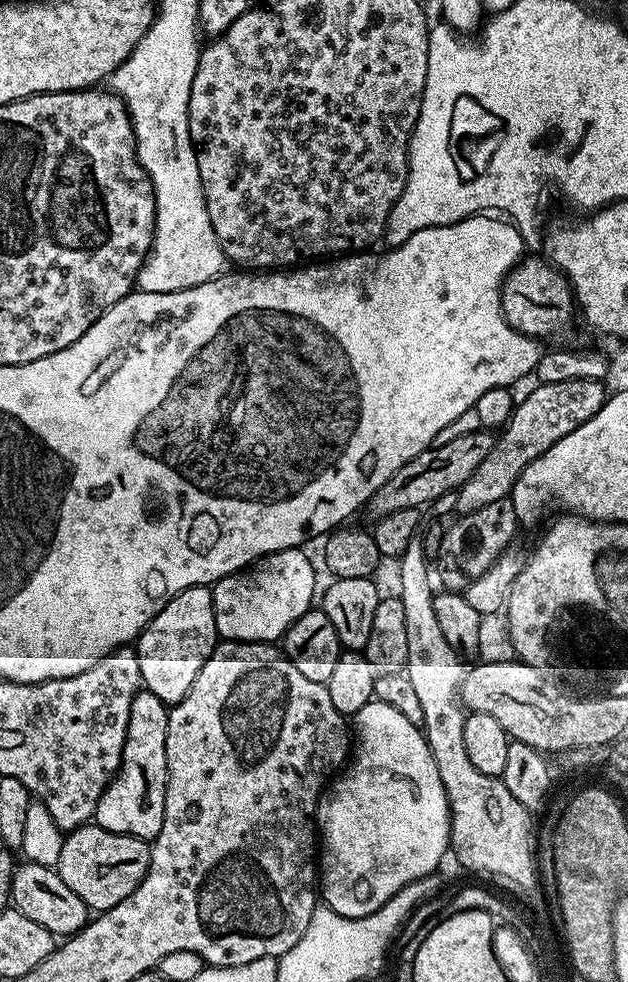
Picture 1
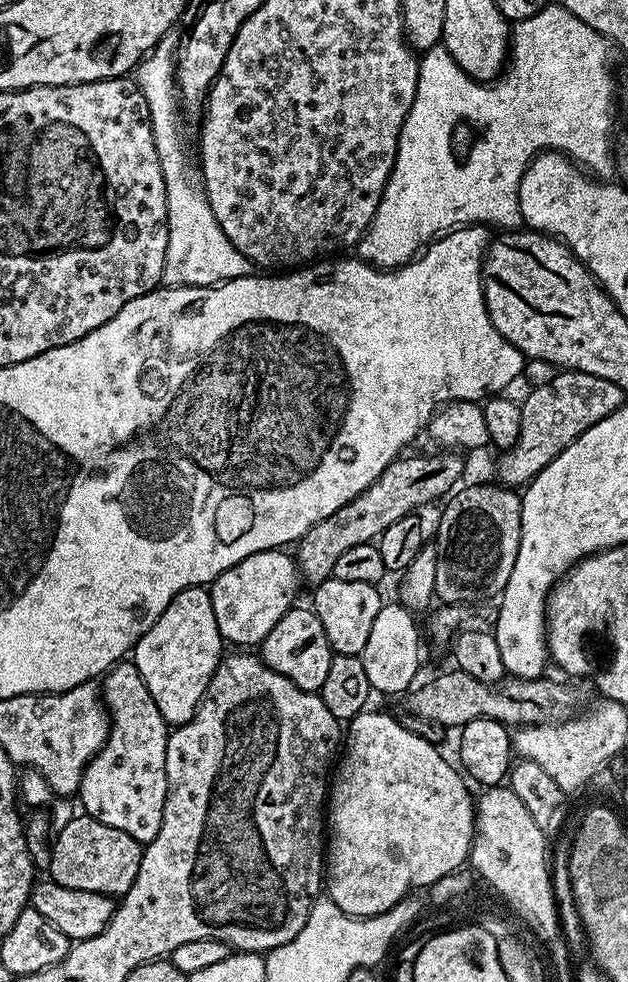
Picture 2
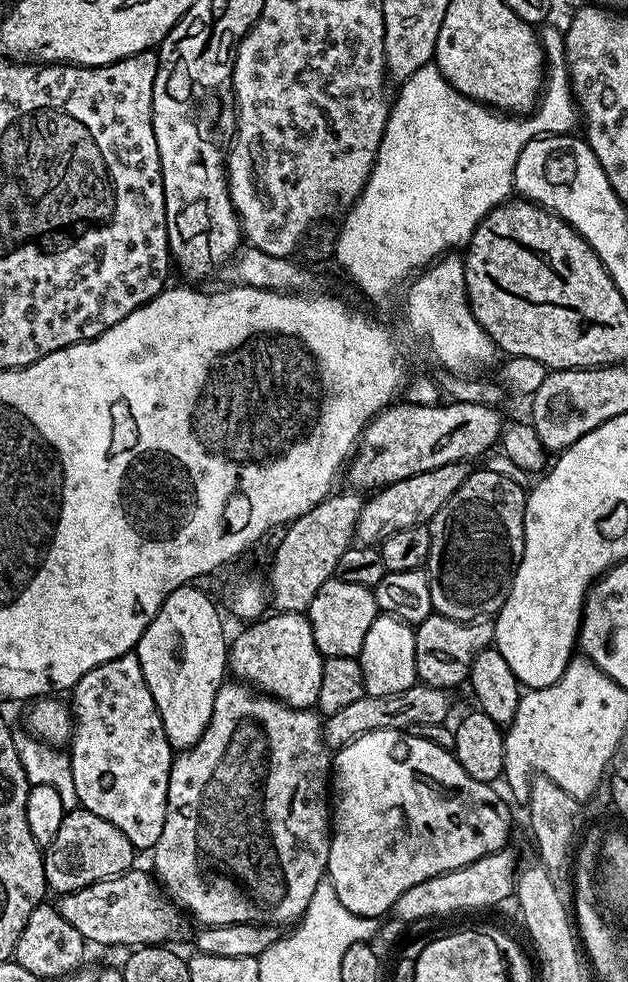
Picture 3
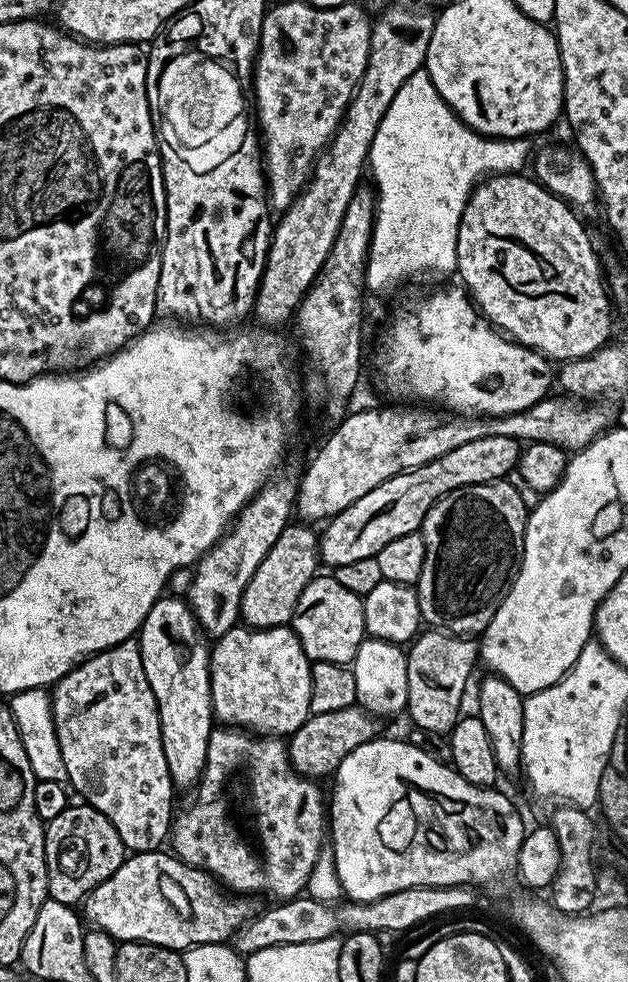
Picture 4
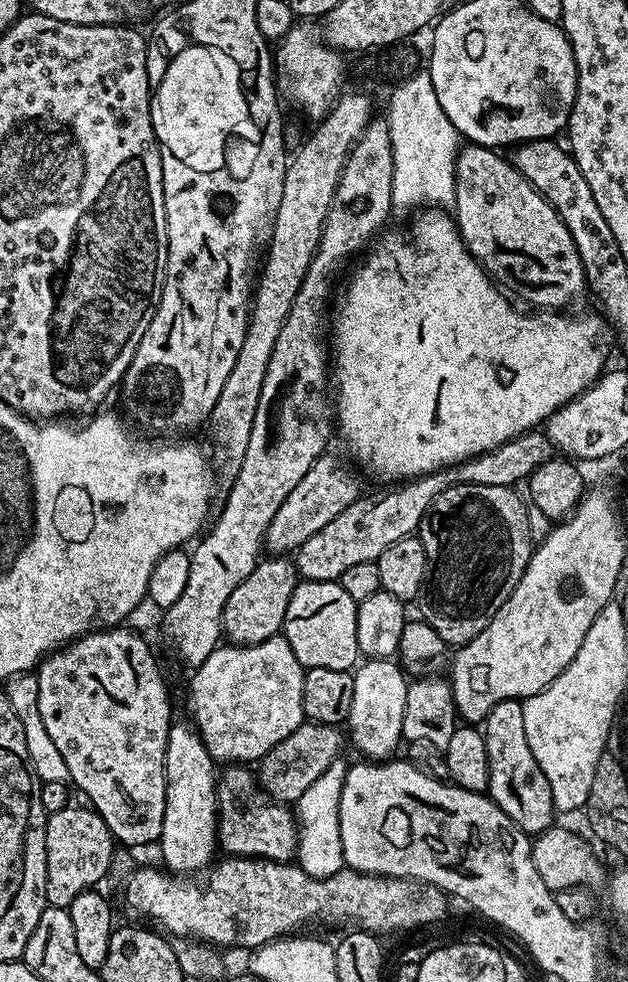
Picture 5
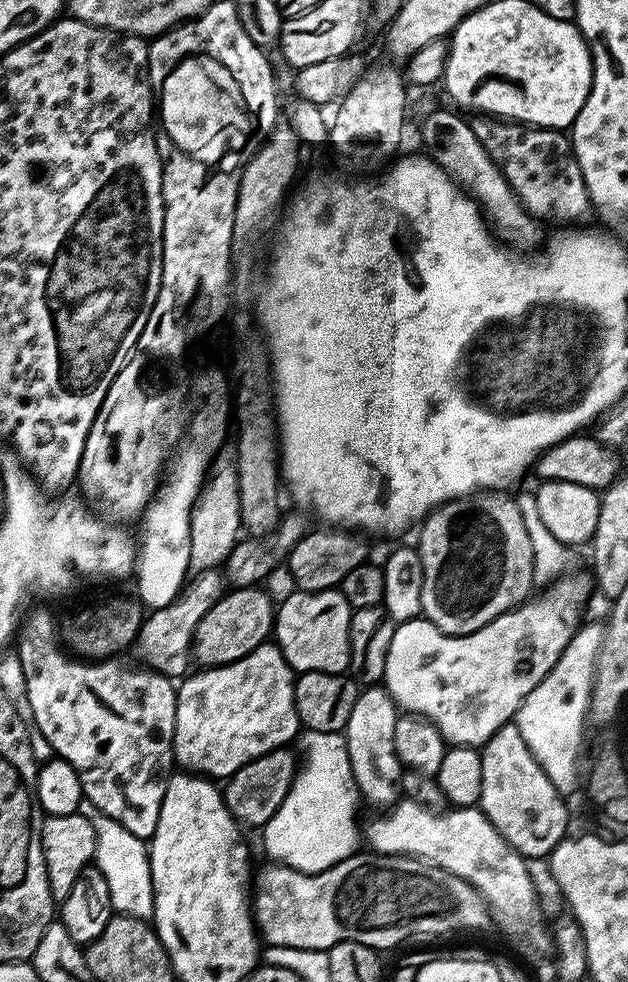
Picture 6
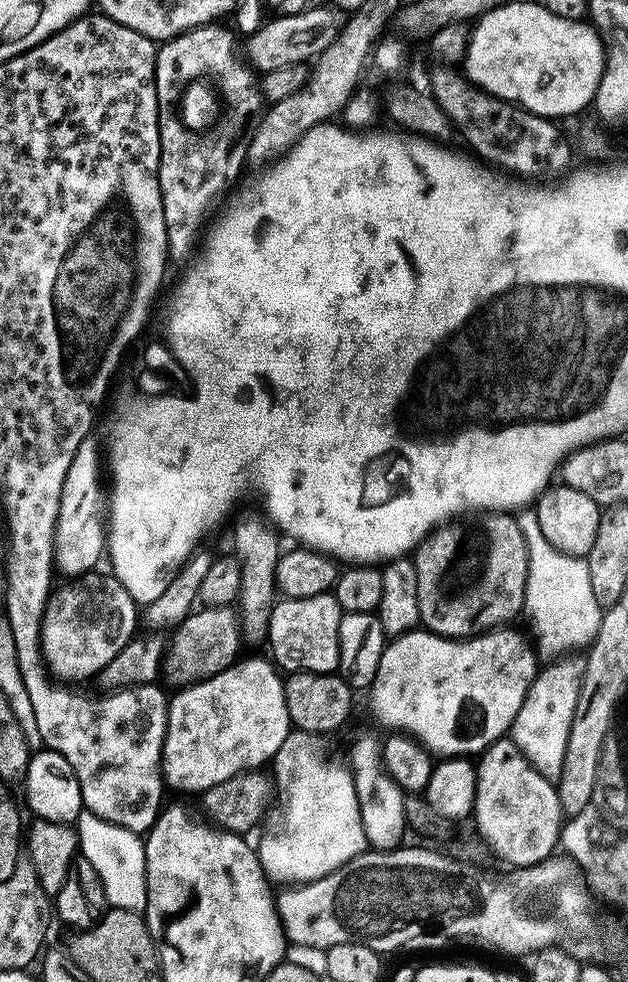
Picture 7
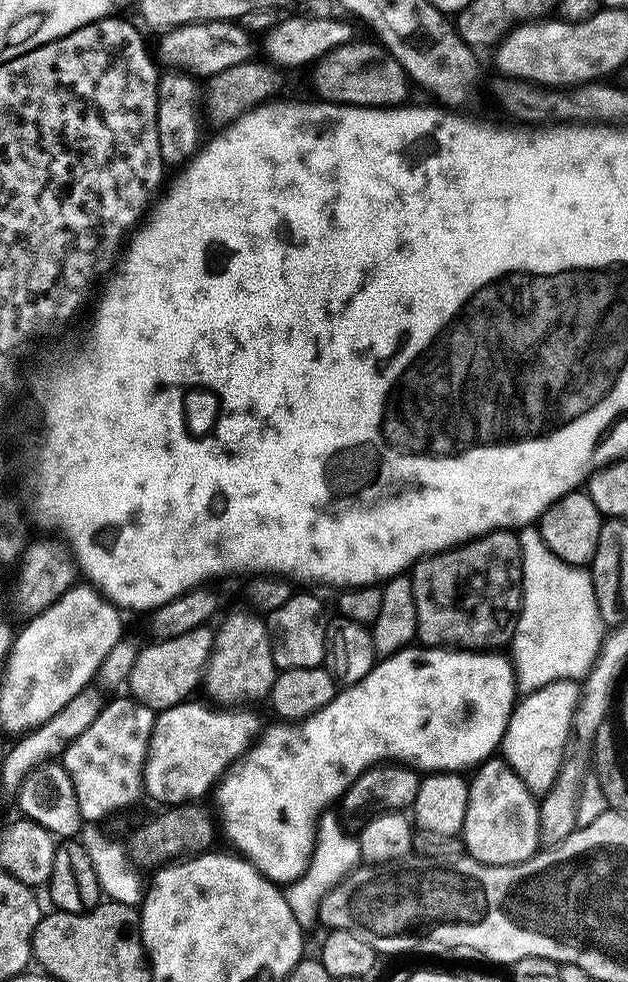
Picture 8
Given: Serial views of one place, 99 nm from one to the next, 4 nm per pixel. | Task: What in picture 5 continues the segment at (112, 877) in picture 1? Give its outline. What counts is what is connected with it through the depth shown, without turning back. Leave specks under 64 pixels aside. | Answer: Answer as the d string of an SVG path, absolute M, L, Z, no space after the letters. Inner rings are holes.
M69 806L51 813L46 826L46 898L53 908L66 908L78 894L95 889L113 867L114 837L100 813Z

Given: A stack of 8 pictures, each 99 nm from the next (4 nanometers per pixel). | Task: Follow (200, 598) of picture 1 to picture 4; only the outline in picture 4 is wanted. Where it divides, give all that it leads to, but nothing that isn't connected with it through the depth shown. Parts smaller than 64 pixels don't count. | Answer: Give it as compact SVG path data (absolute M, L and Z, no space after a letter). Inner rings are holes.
M165 594L150 606L150 614L146 614L138 633L138 643L150 690L154 690L158 702L162 750L166 750L170 778L177 789L191 789L204 772L206 750L214 727L209 645L187 599L176 594Z

